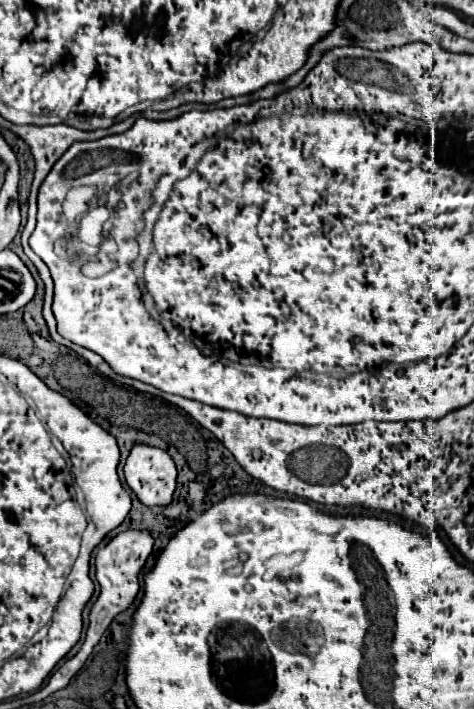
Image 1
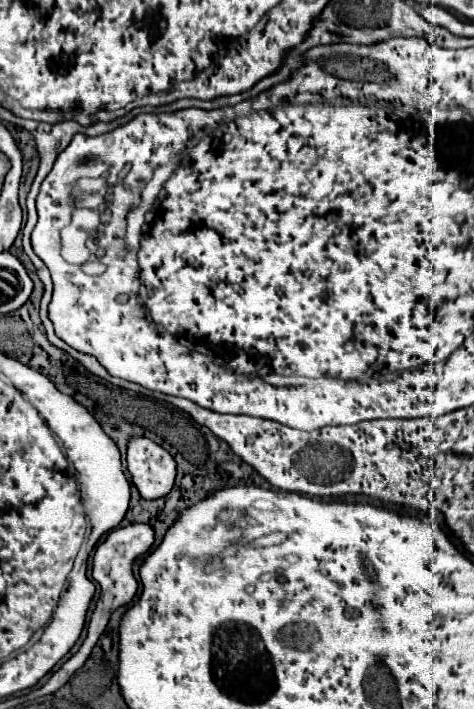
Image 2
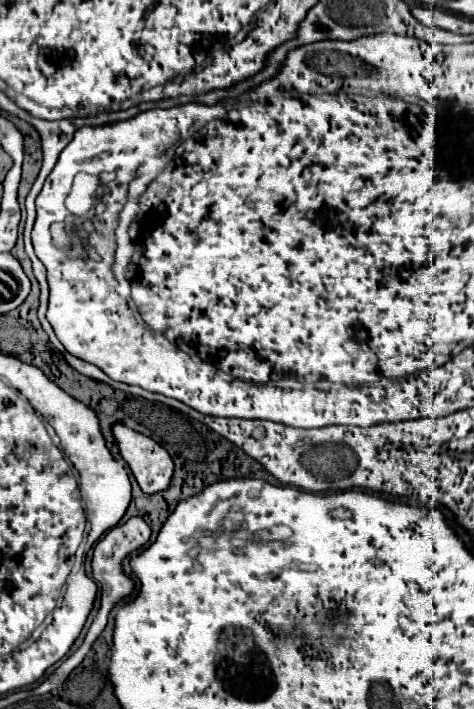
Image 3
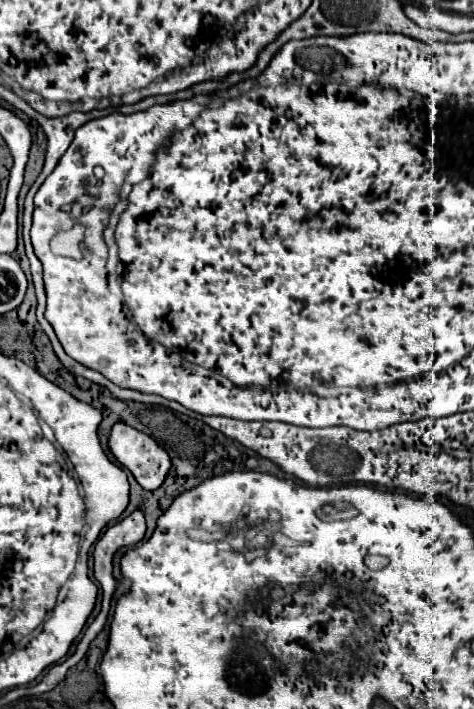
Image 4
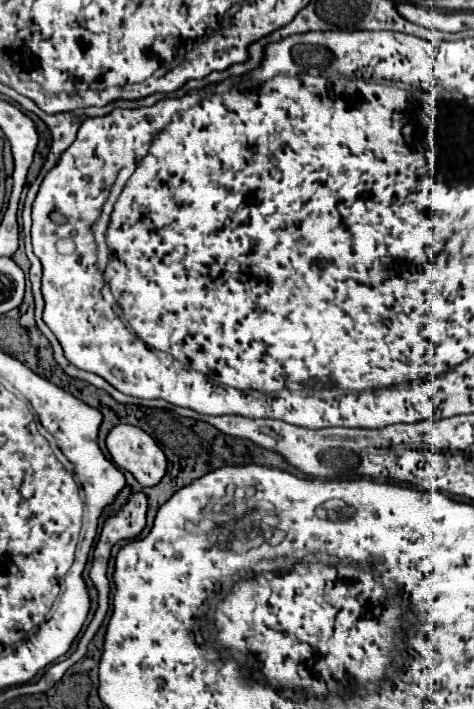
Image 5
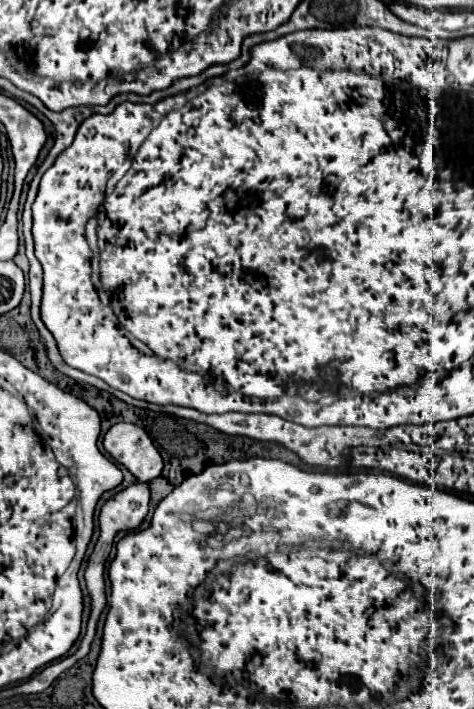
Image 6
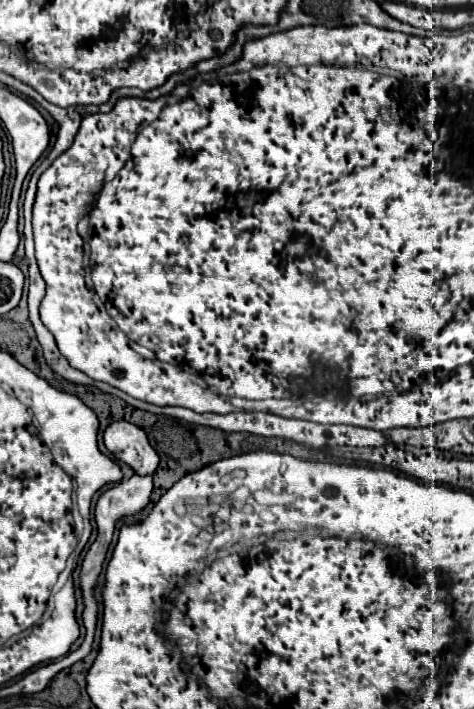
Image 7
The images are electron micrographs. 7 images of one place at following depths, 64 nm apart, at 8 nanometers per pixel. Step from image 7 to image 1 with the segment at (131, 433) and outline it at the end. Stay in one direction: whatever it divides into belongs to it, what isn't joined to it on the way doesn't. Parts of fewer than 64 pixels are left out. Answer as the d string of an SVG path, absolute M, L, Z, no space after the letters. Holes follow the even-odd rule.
M136 444L130 450L124 474L128 488L138 494L142 504L164 506L172 500L176 488L176 466L168 452L156 446Z

